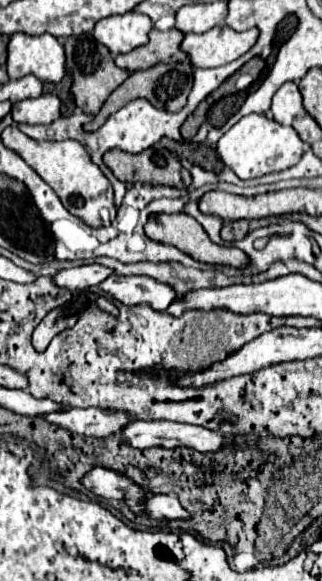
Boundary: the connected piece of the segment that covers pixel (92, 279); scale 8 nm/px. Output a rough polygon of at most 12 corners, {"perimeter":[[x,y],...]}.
{"perimeter":[[85,264],[55,274],[55,284],[85,290],[113,276],[111,268]]}

